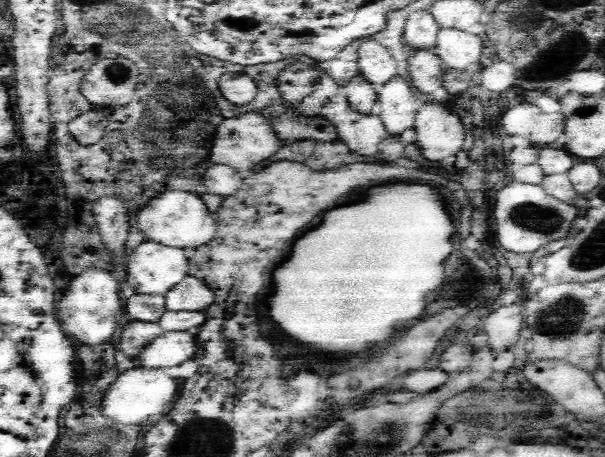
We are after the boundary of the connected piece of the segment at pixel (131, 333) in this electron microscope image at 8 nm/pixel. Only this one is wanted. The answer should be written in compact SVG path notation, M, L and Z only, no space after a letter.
M134 321L128 323L122 329L122 337L120 337L120 347L124 351L124 355L128 355L130 359L134 359L136 355L140 355L152 341L156 341L156 337L164 333L160 329L158 323L142 323L142 321Z

